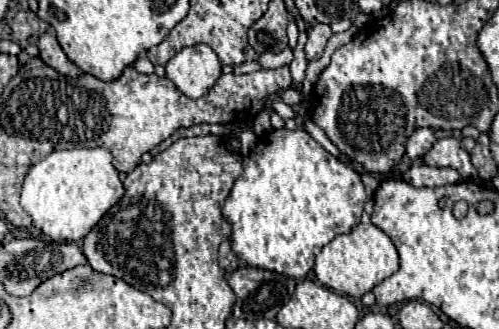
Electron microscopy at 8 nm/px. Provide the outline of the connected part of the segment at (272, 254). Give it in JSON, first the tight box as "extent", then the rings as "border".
{"extent":[223,129,365,279],"border":[[[273,129],[257,139],[255,149],[243,159],[243,173],[237,177],[225,199],[223,217],[231,225],[231,249],[237,253],[239,261],[249,267],[301,279],[313,269],[317,253],[333,237],[349,233],[359,225],[365,201],[363,181],[351,165],[325,151],[305,129]]]}

